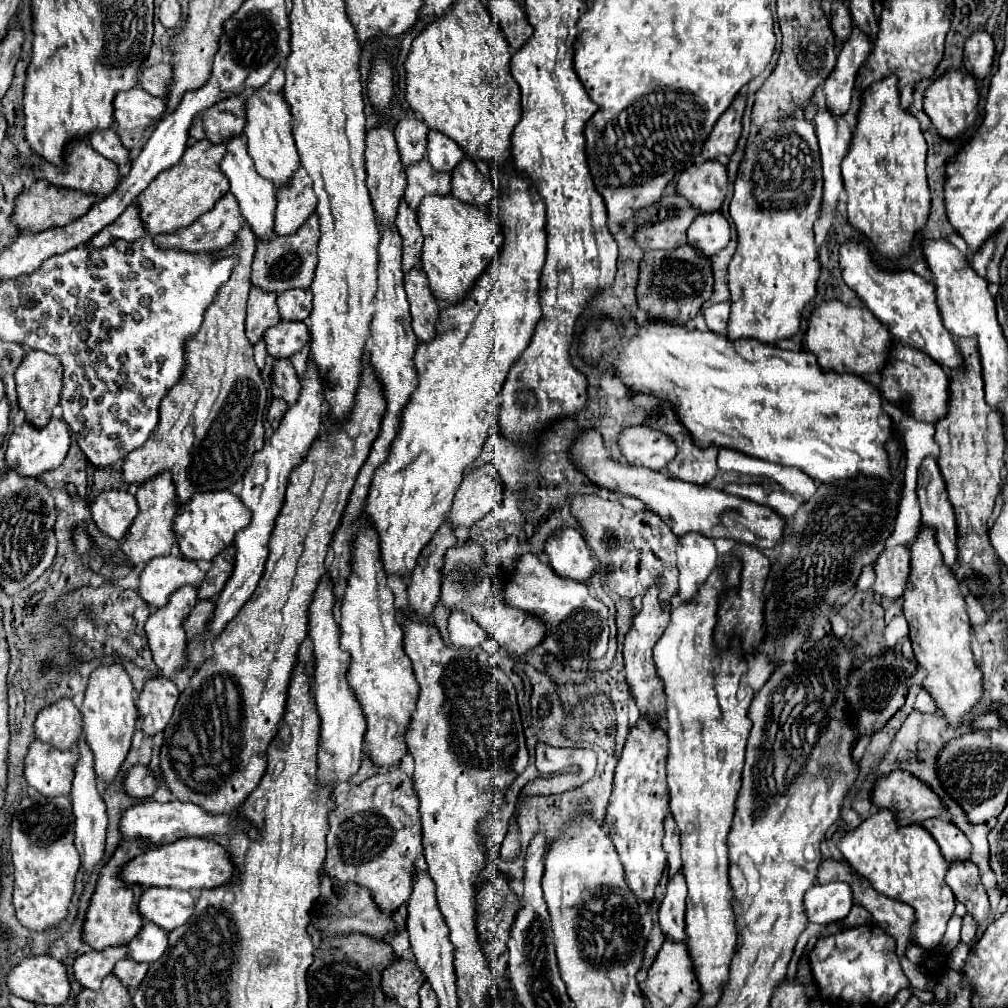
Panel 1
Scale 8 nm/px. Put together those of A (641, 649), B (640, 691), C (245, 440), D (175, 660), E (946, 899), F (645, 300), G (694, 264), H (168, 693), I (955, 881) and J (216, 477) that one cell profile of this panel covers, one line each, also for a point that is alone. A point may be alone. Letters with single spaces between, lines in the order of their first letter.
A B
C J
D
E
F G
H
I

